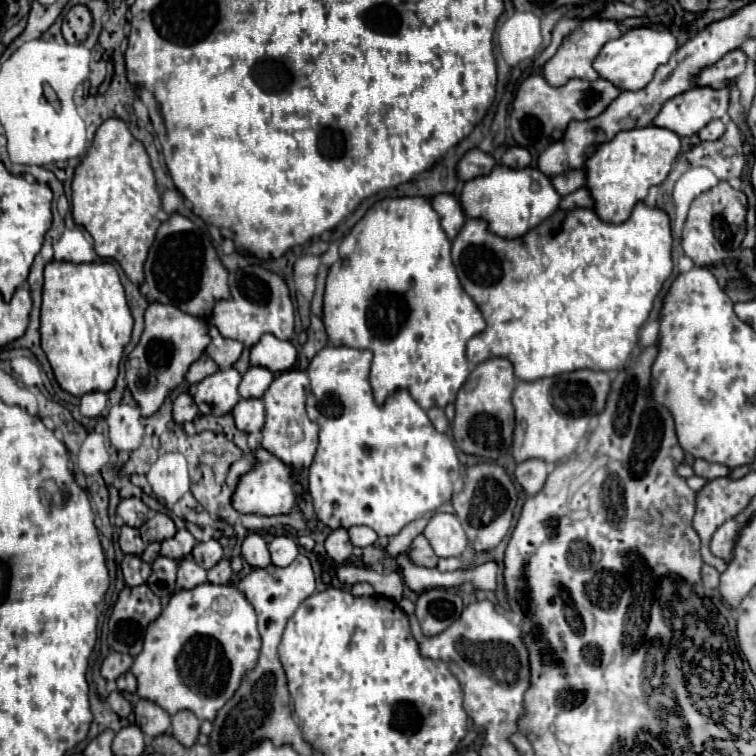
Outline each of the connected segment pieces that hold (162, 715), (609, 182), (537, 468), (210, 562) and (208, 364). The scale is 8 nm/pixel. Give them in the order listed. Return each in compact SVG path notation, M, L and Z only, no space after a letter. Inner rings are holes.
M137 700L135 704L135 724L145 732L147 736L155 738L159 734L165 734L171 726L171 716L157 704L149 700Z
M657 126L619 132L613 140L597 146L597 152L593 152L593 156L585 162L585 188L589 188L593 196L593 210L597 216L611 224L625 222L633 206L637 202L643 202L649 190L667 178L679 150L679 136Z
M527 460L517 464L515 468L515 478L529 496L535 496L543 488L547 474L549 474L549 464L545 464L543 460Z
M209 540L209 542L199 542L195 544L191 558L201 564L205 570L209 570L211 566L215 566L221 558L223 558L223 548L217 540Z
M203 354L197 362L193 362L191 364L191 368L189 368L189 372L187 372L187 382L189 384L197 384L197 382L201 382L205 376L211 376L211 374L215 374L219 368L217 368L217 364L207 356L207 354Z

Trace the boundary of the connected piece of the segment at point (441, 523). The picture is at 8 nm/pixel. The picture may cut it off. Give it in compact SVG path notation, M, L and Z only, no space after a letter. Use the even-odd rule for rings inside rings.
M435 514L425 526L423 536L439 558L461 556L467 548L467 534L455 514Z

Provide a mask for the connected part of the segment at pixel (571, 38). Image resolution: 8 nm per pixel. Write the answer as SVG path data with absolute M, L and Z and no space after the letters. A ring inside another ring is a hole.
M589 20L585 24L581 24L579 28L575 28L569 36L563 38L563 44L559 46L557 54L543 66L543 78L551 84L551 86L563 86L567 80L571 78L583 78L583 80L597 80L597 72L593 70L593 60L599 54L599 50L603 48L605 42L619 38L619 26L613 20Z

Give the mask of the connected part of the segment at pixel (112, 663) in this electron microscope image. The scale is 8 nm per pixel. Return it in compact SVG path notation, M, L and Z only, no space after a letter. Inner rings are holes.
M109 652L109 656L103 660L101 676L103 676L105 680L113 682L117 676L121 676L123 672L127 672L131 664L133 664L133 656L121 654L121 652Z

